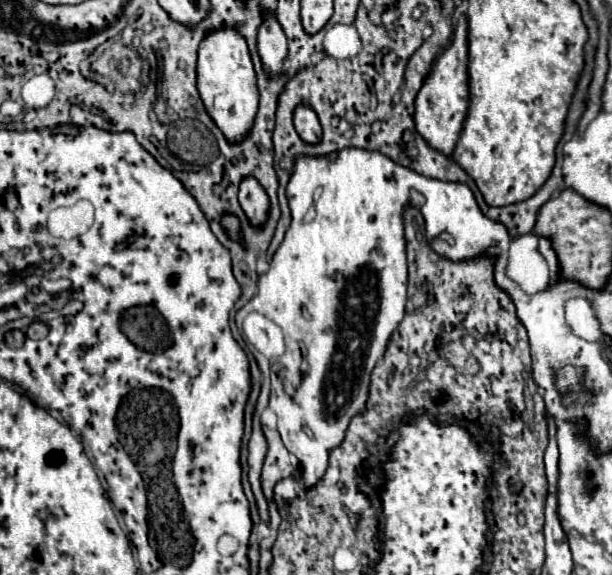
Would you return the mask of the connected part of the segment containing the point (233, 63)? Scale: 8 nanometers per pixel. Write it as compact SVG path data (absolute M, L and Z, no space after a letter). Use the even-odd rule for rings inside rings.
M223 25L223 29L213 29L203 37L199 45L197 87L207 113L213 117L225 137L229 141L241 141L253 125L259 93L255 85L255 71L247 41L237 29Z

